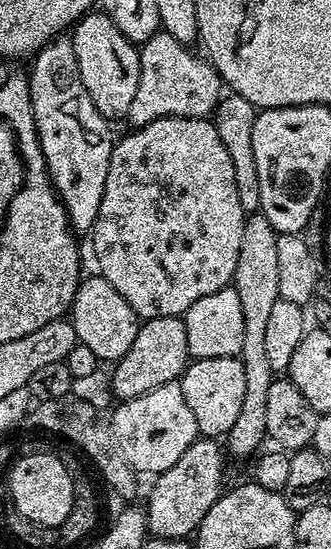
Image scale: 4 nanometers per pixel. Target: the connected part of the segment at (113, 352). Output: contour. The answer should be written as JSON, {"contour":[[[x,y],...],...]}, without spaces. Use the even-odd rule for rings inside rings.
{"contour":[[[100,276],[93,277],[83,277],[79,283],[78,292],[74,297],[74,305],[70,308],[68,321],[74,326],[79,343],[84,348],[96,352],[99,363],[113,364],[123,358],[128,350],[132,348],[132,342],[136,340],[138,335],[140,319],[138,313],[128,304],[128,300],[124,300],[124,296],[120,296],[120,292],[116,292],[116,288],[112,288],[112,284],[108,284],[108,280],[104,280]]]}

